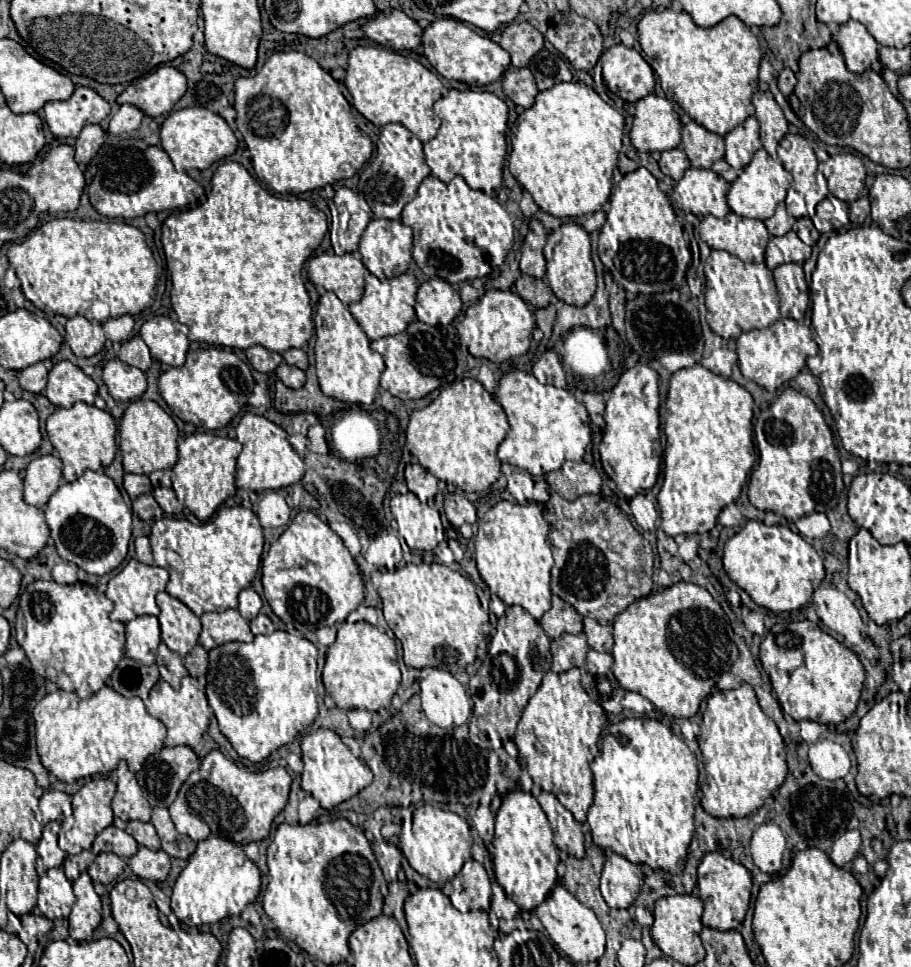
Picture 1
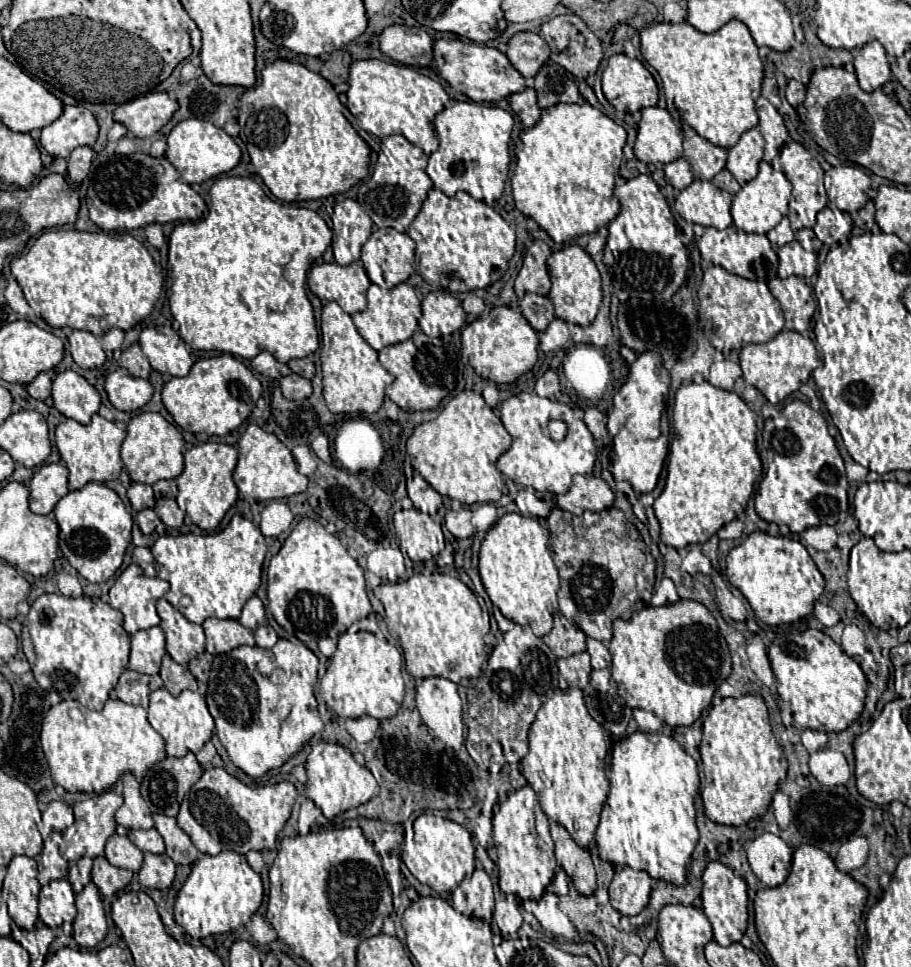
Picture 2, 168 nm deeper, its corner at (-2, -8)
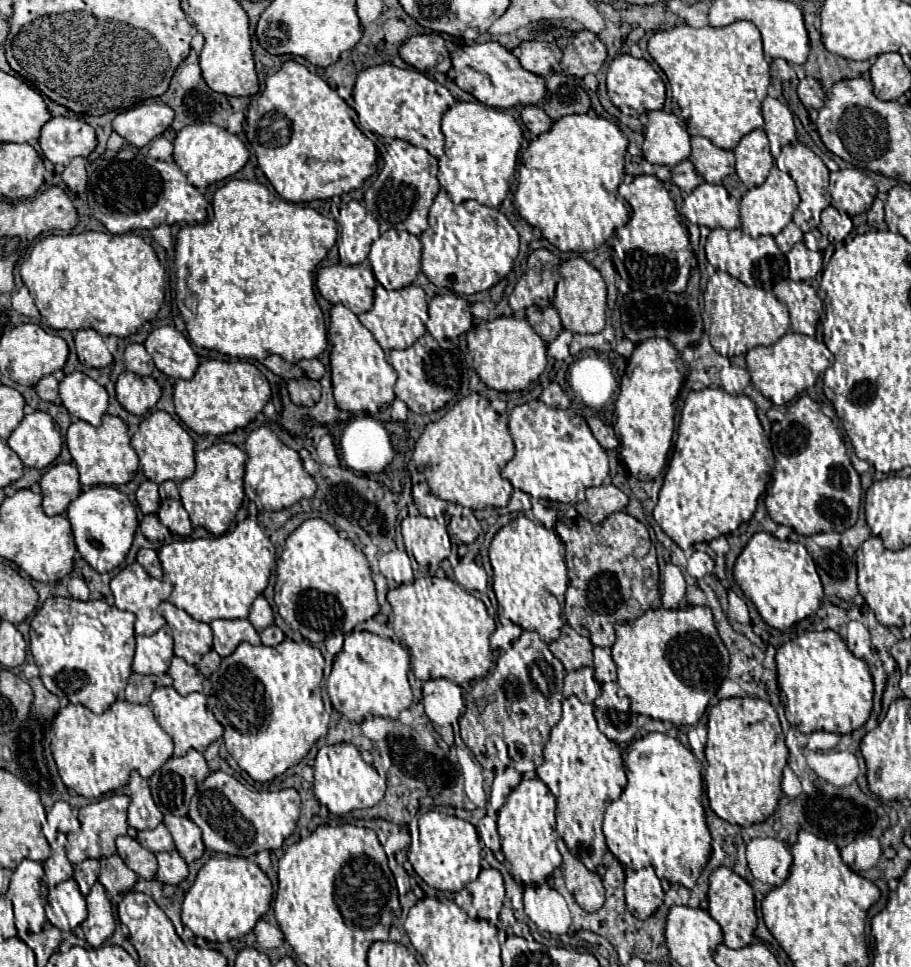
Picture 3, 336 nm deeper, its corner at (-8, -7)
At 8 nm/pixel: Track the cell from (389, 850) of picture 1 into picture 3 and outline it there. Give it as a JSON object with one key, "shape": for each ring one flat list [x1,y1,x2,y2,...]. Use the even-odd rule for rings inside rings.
{"shape":[[395,858,388,859,388,865,394,875,399,895,405,895,410,890,410,875]]}

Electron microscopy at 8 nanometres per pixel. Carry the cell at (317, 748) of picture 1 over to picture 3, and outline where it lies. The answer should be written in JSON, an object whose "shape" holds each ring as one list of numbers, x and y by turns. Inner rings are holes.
{"shape":[[350,743,324,745,318,749,314,763,314,795,334,815,344,815,354,809,368,809,376,805,386,793,386,779,360,757,360,751]]}

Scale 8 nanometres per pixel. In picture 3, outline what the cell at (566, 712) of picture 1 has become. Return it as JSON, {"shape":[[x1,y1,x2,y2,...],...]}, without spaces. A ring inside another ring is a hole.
{"shape":[[572,695,562,701,562,717,550,729,550,737,544,747,544,763,536,773,556,797,558,835,590,871,596,871,606,853,602,817,606,807,620,797,626,785,626,773,620,747,598,729,592,703,582,703]]}

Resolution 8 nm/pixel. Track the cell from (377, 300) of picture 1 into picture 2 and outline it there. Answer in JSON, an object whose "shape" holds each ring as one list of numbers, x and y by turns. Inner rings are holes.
{"shape":[[376,284,368,288,368,308,352,316,362,338,374,348,382,350,384,346,392,346,408,340,418,328,418,318,421,316,421,301,416,296,416,290,410,284,398,284,392,290,382,290]]}

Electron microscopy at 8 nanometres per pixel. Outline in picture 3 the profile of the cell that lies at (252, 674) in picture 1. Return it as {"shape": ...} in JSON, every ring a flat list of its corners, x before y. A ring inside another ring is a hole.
{"shape":[[286,637,276,647,254,647,250,643,242,643,232,655,222,659,220,669,210,677,212,691,208,697,208,707,224,727,226,749,254,781,272,781,288,767,298,765,308,755,312,745,328,733,330,717,324,711,320,695,322,669,324,657,316,647,310,643,296,643]]}

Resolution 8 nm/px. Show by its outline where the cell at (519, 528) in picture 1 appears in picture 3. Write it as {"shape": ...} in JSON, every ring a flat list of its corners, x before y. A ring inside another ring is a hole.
{"shape":[[518,515,494,535,488,555,494,569,492,587,504,615,522,629,536,631,544,643,556,641,566,623,562,601,568,587,564,543,558,533]]}

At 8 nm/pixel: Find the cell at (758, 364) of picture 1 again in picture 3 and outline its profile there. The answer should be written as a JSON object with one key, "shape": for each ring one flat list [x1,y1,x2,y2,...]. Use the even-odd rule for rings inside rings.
{"shape":[[786,333,774,345,754,347,746,353,748,373,752,375,754,387,778,407,790,403,798,393,812,387,816,379,833,365,832,360,834,357,824,343,818,343,814,337,800,333]]}

